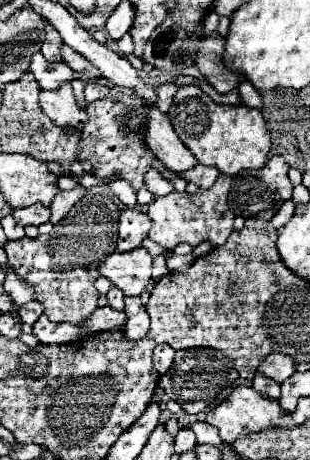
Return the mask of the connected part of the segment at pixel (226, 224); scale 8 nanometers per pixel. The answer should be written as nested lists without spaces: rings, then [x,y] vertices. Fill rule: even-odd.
[[[221,174],[211,188],[199,190],[197,194],[171,192],[169,196],[155,198],[147,210],[147,216],[153,222],[149,238],[167,250],[173,250],[179,242],[187,242],[191,246],[199,244],[201,240],[211,240],[215,246],[225,244],[227,236],[233,232],[233,218],[235,218],[227,206],[229,188],[231,188],[231,176]]]

